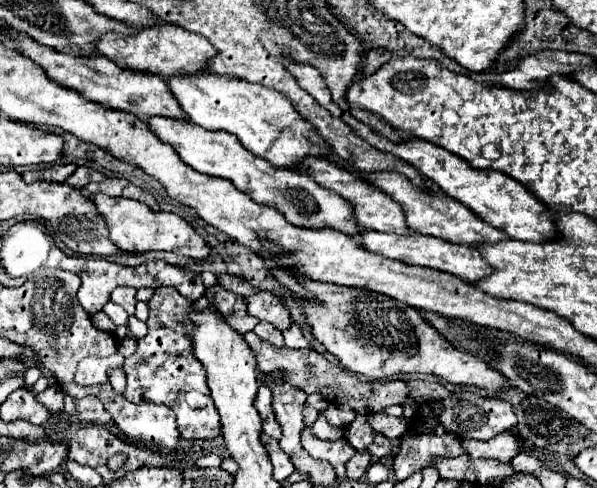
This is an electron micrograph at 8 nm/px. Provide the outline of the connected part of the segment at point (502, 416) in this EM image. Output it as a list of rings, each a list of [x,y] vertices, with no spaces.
[[[464,390],[460,394],[452,394],[450,398],[442,400],[444,412],[440,416],[440,424],[458,436],[464,438],[474,438],[474,440],[490,440],[502,432],[508,432],[516,426],[516,414],[512,412],[512,406],[504,400],[494,400],[494,398],[482,398],[476,396],[470,390]]]

